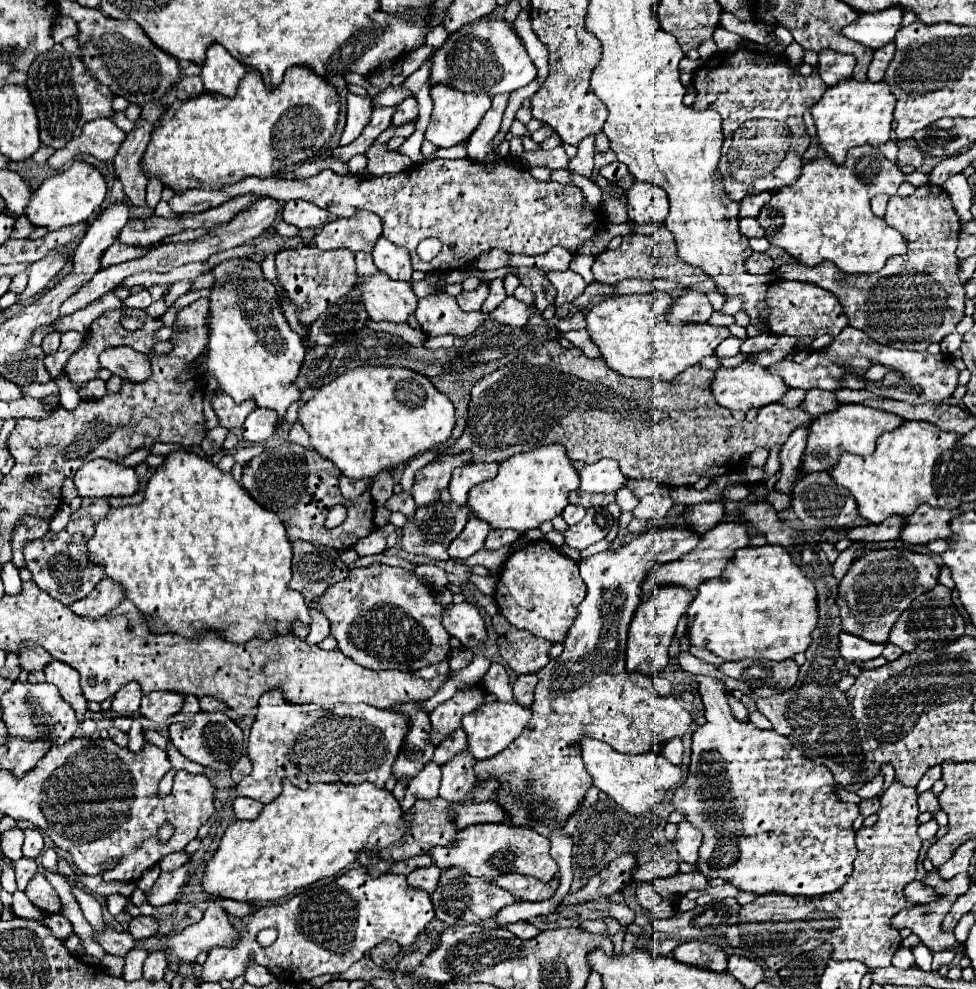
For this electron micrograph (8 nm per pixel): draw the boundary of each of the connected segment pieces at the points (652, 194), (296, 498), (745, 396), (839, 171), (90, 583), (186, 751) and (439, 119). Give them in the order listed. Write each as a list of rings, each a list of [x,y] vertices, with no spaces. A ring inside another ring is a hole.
[[[635,180],[633,186],[627,190],[627,210],[629,220],[637,224],[665,222],[669,214],[667,194],[651,182]]]
[[[283,442],[277,448],[267,448],[259,456],[255,456],[249,464],[243,468],[241,486],[267,510],[275,512],[281,522],[287,528],[287,538],[291,542],[305,540],[311,544],[323,544],[333,546],[337,550],[347,550],[355,546],[359,538],[365,538],[375,530],[373,512],[375,504],[371,498],[371,492],[363,492],[355,502],[345,500],[339,496],[337,484],[339,484],[341,472],[323,456],[319,456],[315,450],[307,450],[303,446]],[[335,504],[343,504],[347,508],[347,518],[341,526],[327,530],[325,528],[325,516],[327,510]]]
[[[741,364],[737,368],[729,368],[729,370],[719,368],[719,370],[715,370],[715,378],[711,380],[711,392],[715,394],[715,400],[721,406],[729,408],[731,412],[735,412],[735,410],[747,412],[749,408],[761,408],[761,406],[773,404],[785,394],[785,390],[787,390],[787,386],[779,376],[769,374],[765,368],[755,366],[755,364]]]
[[[875,146],[853,148],[853,156],[849,156],[849,162],[843,166],[835,166],[835,162],[831,162],[831,158],[825,154],[803,164],[803,172],[795,184],[773,190],[771,200],[767,202],[767,206],[763,206],[757,222],[765,228],[765,238],[773,246],[783,248],[807,266],[815,266],[821,260],[831,260],[847,274],[871,274],[881,270],[887,258],[907,252],[907,240],[903,238],[903,234],[889,226],[883,218],[875,216],[869,206],[869,200],[875,194],[897,194],[901,182],[919,182],[919,172],[913,172],[909,176],[903,174],[899,166],[889,162]]]
[[[83,498],[83,506],[71,514],[67,528],[61,532],[49,530],[43,538],[31,540],[23,546],[25,568],[31,572],[33,582],[63,604],[73,604],[75,600],[85,598],[105,576],[103,566],[95,566],[95,562],[91,562],[91,554],[87,554],[85,542],[87,536],[93,534],[95,520],[101,520],[107,514],[107,508],[109,504],[103,498]]]
[[[199,712],[195,716],[195,722],[171,724],[169,734],[171,734],[171,742],[183,756],[205,768],[227,770],[233,768],[237,760],[243,756],[243,732],[223,712]]]
[[[435,84],[431,88],[431,98],[433,98],[433,114],[425,130],[425,140],[429,140],[437,148],[449,148],[469,140],[469,136],[475,132],[485,112],[491,108],[491,98],[487,94],[465,94],[449,86]]]

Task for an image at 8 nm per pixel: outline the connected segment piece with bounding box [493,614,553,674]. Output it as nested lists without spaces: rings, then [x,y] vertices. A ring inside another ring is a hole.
[[[501,614],[493,616],[493,628],[497,632],[497,646],[509,668],[517,674],[537,674],[547,664],[547,654],[553,642],[535,638],[527,630],[519,630],[507,622]]]

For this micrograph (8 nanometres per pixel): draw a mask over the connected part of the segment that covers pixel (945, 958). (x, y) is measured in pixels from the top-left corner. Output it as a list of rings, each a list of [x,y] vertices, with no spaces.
[[[935,952],[933,954],[933,972],[937,972],[937,968],[941,966],[949,966],[953,962],[955,954],[953,952]]]

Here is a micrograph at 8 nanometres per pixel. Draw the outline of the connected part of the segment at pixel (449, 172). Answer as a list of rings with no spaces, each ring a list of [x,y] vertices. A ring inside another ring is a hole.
[[[469,158],[461,160],[431,160],[423,166],[409,166],[399,174],[383,174],[383,176],[339,176],[333,170],[323,170],[317,176],[311,176],[307,180],[275,180],[275,178],[255,178],[247,176],[241,178],[235,184],[227,184],[221,188],[223,192],[231,194],[231,198],[243,196],[243,194],[257,194],[257,196],[269,196],[275,200],[289,202],[293,198],[303,198],[309,202],[315,202],[317,206],[325,208],[329,214],[335,214],[337,218],[351,218],[359,210],[371,210],[383,220],[383,236],[397,244],[399,248],[405,248],[411,256],[411,264],[415,270],[421,272],[449,272],[453,268],[459,268],[467,262],[473,262],[483,252],[489,252],[493,248],[499,248],[509,254],[527,254],[537,256],[549,252],[553,246],[563,246],[571,254],[577,254],[577,250],[591,240],[597,230],[603,226],[599,214],[587,206],[587,200],[581,192],[581,188],[573,184],[559,184],[559,182],[541,182],[531,176],[531,172],[521,166],[515,160],[501,158],[495,162],[495,168],[487,168],[481,162],[471,162]],[[435,236],[441,240],[443,248],[441,252],[431,260],[423,262],[419,260],[415,248],[421,240]]]

